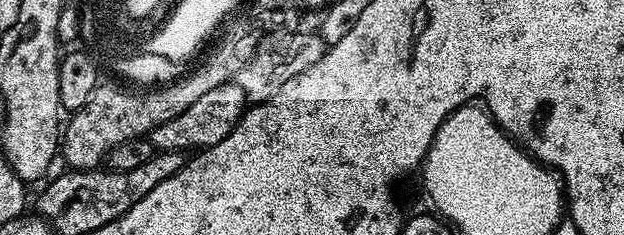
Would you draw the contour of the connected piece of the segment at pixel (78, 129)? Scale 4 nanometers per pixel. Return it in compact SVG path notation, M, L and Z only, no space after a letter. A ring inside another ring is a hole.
M234 26L223 36L218 51L203 66L198 66L194 71L190 70L182 74L172 82L155 85L153 88L130 88L134 90L125 90L122 86L99 84L96 92L88 100L88 104L84 104L84 108L73 111L69 115L70 123L67 126L65 123L64 133L60 138L60 155L66 161L67 167L70 170L95 169L99 164L107 161L107 154L117 145L124 144L125 141L133 138L146 138L151 130L160 128L160 124L168 124L168 120L180 116L180 112L184 112L184 108L189 108L194 101L200 100L200 96L212 92L212 88L220 88L220 84L237 79L240 68L247 60L247 55L258 47L259 41L259 35L257 33L254 35L248 27Z

